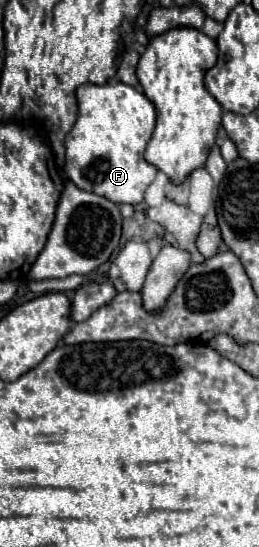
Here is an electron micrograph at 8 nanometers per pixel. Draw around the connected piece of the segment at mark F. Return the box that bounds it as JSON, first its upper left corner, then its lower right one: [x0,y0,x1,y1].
[65,82,157,204]

